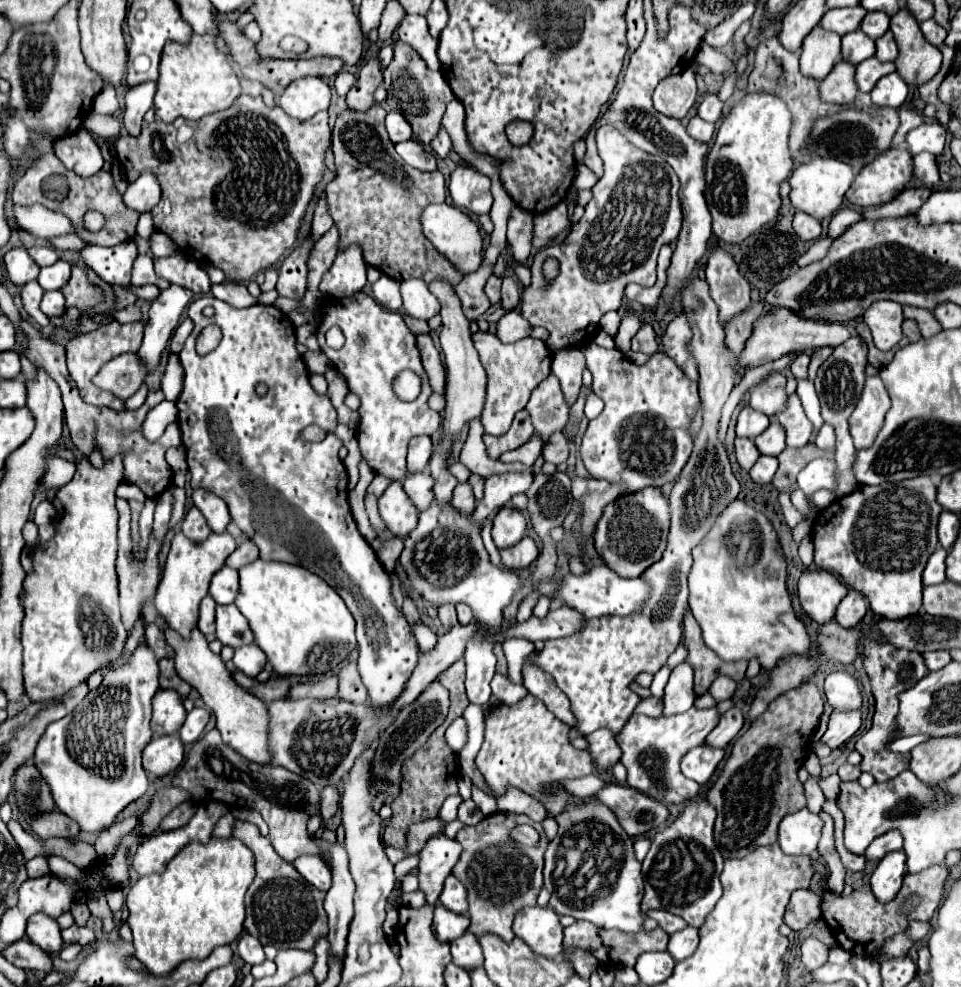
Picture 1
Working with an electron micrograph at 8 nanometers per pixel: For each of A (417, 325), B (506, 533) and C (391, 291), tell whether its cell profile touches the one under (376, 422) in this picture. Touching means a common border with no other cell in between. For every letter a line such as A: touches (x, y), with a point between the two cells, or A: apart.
A: touches (407, 325)
B: apart
C: touches (385, 307)

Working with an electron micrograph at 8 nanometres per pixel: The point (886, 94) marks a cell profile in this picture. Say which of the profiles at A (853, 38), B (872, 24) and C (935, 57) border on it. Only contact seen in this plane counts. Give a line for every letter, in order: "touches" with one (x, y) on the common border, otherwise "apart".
A: apart
B: apart
C: touches (902, 77)

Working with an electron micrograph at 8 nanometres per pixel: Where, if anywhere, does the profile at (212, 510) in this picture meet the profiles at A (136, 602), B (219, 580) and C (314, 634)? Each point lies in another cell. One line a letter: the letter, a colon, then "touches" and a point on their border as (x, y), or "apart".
A: apart
B: apart
C: apart

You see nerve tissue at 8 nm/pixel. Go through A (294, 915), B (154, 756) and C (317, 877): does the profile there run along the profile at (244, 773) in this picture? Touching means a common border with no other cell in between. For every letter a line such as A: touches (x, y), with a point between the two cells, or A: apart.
A: touches (277, 852)
B: touches (180, 765)
C: touches (306, 854)

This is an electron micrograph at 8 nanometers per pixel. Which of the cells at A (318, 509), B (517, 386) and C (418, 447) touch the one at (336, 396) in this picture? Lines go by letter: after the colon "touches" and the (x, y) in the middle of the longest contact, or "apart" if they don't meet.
A: touches (331, 403)
B: apart
C: apart

